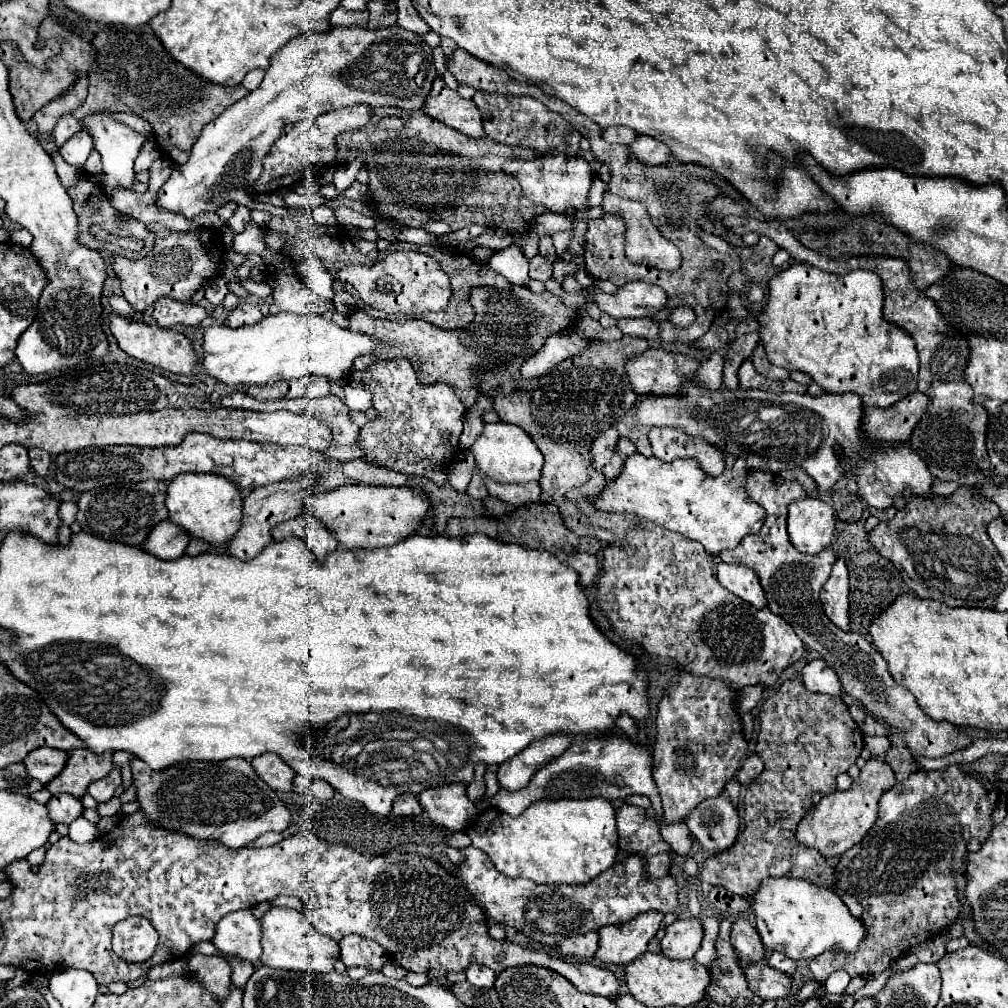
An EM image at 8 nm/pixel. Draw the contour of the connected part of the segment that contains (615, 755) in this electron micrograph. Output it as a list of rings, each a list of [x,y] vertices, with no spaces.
[[[614,733],[608,735],[608,739],[598,739],[598,737],[576,737],[572,745],[550,765],[540,769],[530,783],[520,789],[520,791],[498,791],[492,799],[490,805],[502,809],[510,817],[518,817],[524,809],[528,809],[534,801],[558,801],[558,799],[592,799],[592,797],[604,797],[608,801],[614,799],[626,799],[628,795],[646,795],[652,801],[654,813],[658,815],[658,825],[664,841],[672,847],[676,855],[688,855],[692,847],[692,837],[690,831],[686,829],[684,821],[674,821],[668,823],[664,819],[662,811],[662,801],[658,787],[652,779],[652,755],[646,747],[642,745],[632,745],[626,737]]]

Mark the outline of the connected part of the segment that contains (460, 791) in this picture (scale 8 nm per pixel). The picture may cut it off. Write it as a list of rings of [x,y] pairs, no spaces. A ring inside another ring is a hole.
[[[466,785],[426,789],[418,795],[418,801],[434,823],[452,831],[466,831],[478,817],[476,805],[466,797]]]

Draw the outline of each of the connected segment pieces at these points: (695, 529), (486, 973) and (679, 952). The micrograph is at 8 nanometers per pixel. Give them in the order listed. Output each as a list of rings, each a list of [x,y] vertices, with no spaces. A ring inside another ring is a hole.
[[[636,453],[626,459],[618,479],[612,485],[606,485],[606,489],[598,497],[598,501],[592,501],[592,503],[602,511],[636,515],[644,521],[652,521],[658,527],[682,533],[688,539],[700,541],[708,553],[718,555],[724,549],[734,549],[746,535],[758,533],[760,529],[756,529],[756,527],[762,527],[762,523],[764,523],[766,511],[748,497],[746,477],[748,477],[748,469],[744,465],[744,459],[738,459],[734,463],[734,467],[726,469],[722,475],[712,477],[702,471],[702,467],[696,459],[676,459],[672,463],[666,463],[666,461],[660,461],[658,457],[644,457],[644,455]]]
[[[470,965],[466,971],[466,977],[478,989],[490,989],[496,981],[496,973],[488,967],[482,967],[482,965]]]
[[[678,919],[666,927],[666,935],[660,941],[662,953],[668,959],[692,959],[700,949],[702,923],[700,919]]]

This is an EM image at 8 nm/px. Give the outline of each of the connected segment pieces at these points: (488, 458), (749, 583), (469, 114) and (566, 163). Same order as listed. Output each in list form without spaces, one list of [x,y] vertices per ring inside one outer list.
[[[486,423],[482,435],[472,445],[472,453],[478,469],[498,483],[528,483],[538,481],[542,471],[542,453],[534,441],[516,425],[510,423]]]
[[[718,563],[718,581],[722,587],[732,591],[736,597],[744,599],[746,603],[754,605],[756,609],[768,607],[760,581],[752,569],[744,569],[740,565],[726,565]]]
[[[438,75],[434,79],[432,91],[422,109],[432,119],[468,135],[468,137],[486,137],[482,127],[482,115],[472,99],[462,99],[454,89],[444,85],[444,79]]]
[[[538,155],[534,159],[508,159],[502,169],[506,173],[514,173],[522,185],[526,197],[536,203],[544,205],[552,213],[564,213],[568,207],[576,211],[584,211],[590,187],[594,183],[594,173],[590,161],[584,157],[570,157],[570,155]]]

